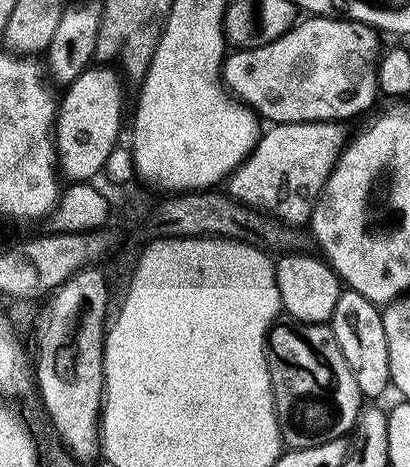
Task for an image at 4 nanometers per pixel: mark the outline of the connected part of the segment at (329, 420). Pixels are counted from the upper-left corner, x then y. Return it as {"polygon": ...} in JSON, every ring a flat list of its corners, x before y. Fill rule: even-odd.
{"polygon":[[276,322,268,330,265,344,279,435,288,448,344,438,359,419,361,396,330,326,283,322]]}

